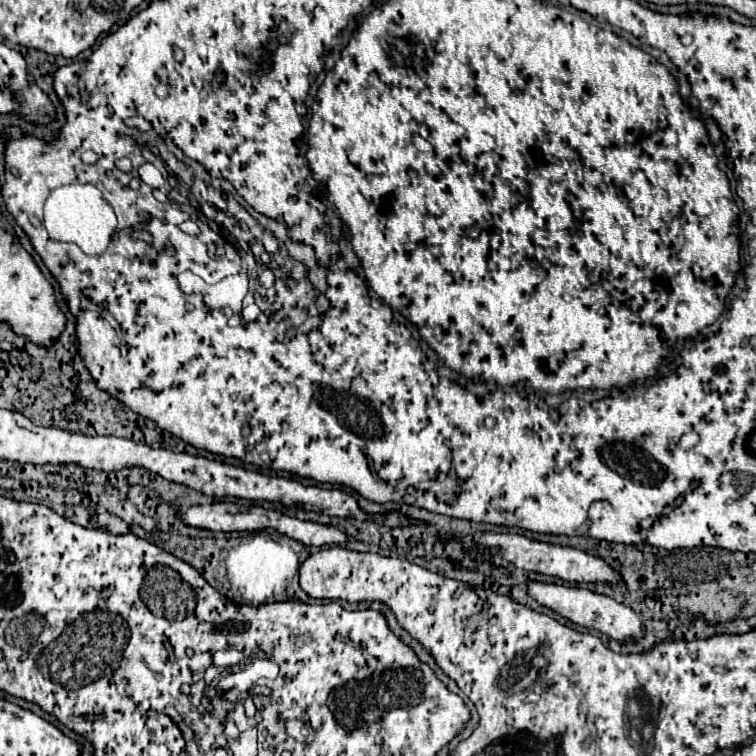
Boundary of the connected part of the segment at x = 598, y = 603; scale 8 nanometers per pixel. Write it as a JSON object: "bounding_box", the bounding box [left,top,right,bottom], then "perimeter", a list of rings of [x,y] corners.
{"bounding_box":[526,582,642,642],"perimeter":[[[528,582],[526,584],[528,594],[542,606],[552,608],[560,616],[568,618],[570,622],[584,626],[584,628],[594,628],[598,632],[604,632],[606,636],[624,642],[624,640],[640,640],[642,638],[642,620],[638,614],[632,612],[632,608],[616,602],[610,596],[592,592],[582,586],[562,586],[562,584],[550,584],[550,582]]]}

